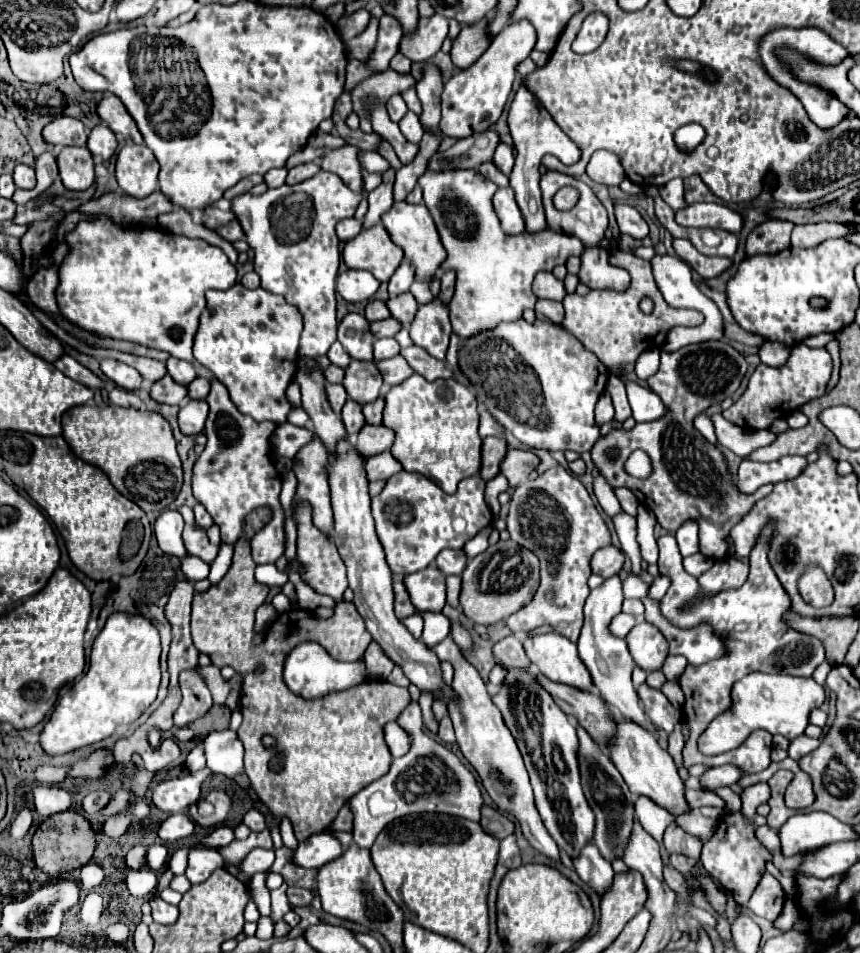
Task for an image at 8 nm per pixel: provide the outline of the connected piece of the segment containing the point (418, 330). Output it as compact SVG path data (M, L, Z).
M445 272L441 278L441 294L433 298L431 304L423 304L417 310L415 320L411 322L411 338L417 346L423 346L431 356L445 360L445 352L451 338L449 322L449 302L453 296L455 274Z

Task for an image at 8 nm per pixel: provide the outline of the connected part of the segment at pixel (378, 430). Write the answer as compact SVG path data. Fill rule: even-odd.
M365 424L363 430L359 432L355 444L357 444L359 452L361 452L365 458L369 458L369 456L373 456L373 454L385 452L387 448L391 448L391 446L393 446L393 438L395 438L395 434L393 434L393 430L389 430L387 426L383 426L383 424L379 424L379 426L369 426L369 424Z

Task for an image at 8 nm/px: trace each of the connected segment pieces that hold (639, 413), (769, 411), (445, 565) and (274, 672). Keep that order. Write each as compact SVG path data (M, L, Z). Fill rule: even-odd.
M627 382L627 396L629 396L631 410L633 410L633 418L637 422L651 422L665 414L665 406L661 398L649 388Z
M805 344L795 346L787 364L781 368L771 368L767 364L759 364L755 368L755 376L751 376L747 390L743 396L723 412L723 416L747 430L767 430L771 424L779 418L787 418L791 412L795 412L799 406L807 404L809 400L815 400L825 394L827 382L833 372L833 360L831 354L825 348L809 348Z
M443 550L435 564L443 574L461 574L467 566L467 554L463 550Z
M257 508L257 510L253 510L253 514L249 514L249 518L245 518L245 534L241 536L241 542L235 542L235 546L233 546L233 564L231 564L229 572L223 576L223 580L219 584L211 586L209 590L195 592L193 614L191 614L191 634L193 634L195 648L199 652L207 654L217 668L231 666L237 674L243 676L243 684L241 684L243 724L237 734L245 746L245 772L247 772L255 792L265 802L265 806L277 818L289 816L293 822L295 836L299 840L305 840L317 832L327 830L329 824L335 820L337 812L341 810L341 806L351 796L355 796L367 784L371 784L373 780L377 780L389 772L393 756L391 756L389 746L383 738L383 728L387 722L397 720L397 714L401 714L401 710L409 704L411 696L409 696L407 688L395 686L387 680L375 680L375 678L367 678L365 682L351 686L349 690L333 692L333 694L327 694L327 696L321 696L315 700L301 698L301 696L293 694L289 688L285 688L283 664L285 664L289 650L293 650L293 646L297 646L297 642L307 642L307 640L317 642L335 660L359 660L371 642L371 634L365 626L365 620L359 616L359 612L355 610L355 606L351 602L337 602L335 614L325 620L313 616L313 612L309 612L309 610L301 610L301 608L287 610L285 614L279 614L277 620L267 628L263 642L259 646L253 644L255 610L265 602L265 598L269 594L269 586L259 584L253 576L257 564L253 564L253 558L249 554L249 538L253 536L253 530L261 530L261 526L265 526L265 522L269 522L269 514L271 514L269 508ZM265 734L275 738L275 746L271 746L271 748L263 746L261 738Z

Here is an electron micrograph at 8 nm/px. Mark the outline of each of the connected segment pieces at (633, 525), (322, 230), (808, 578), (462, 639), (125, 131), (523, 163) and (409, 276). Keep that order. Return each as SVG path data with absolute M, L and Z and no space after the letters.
M617 514L613 518L615 522L615 530L617 530L617 536L621 540L621 550L627 554L627 558L633 562L635 568L641 568L641 548L637 544L637 522L633 516L629 514Z
M321 170L317 176L289 186L283 184L279 188L269 188L265 194L253 196L249 192L239 194L231 200L231 210L237 214L237 220L241 222L241 228L245 230L245 242L255 252L255 272L261 276L261 288L281 294L291 306L297 306L297 310L303 316L305 328L301 334L301 346L299 346L299 368L295 374L295 382L301 388L303 394L303 410L311 416L313 432L321 438L321 442L327 446L327 450L335 450L335 444L345 438L345 426L341 418L329 408L329 400L325 394L325 376L323 370L317 364L319 356L327 356L329 346L337 340L337 296L335 296L335 278L341 264L341 240L335 234L335 226L343 218L351 218L361 202L361 194L349 190L337 174Z
M809 566L807 572L799 578L799 592L812 606L825 607L833 602L833 586L827 580L825 572L817 566Z
M451 622L451 638L463 650L471 650L473 648L473 638L471 638L469 630L465 626L461 626L459 622Z
M107 94L99 102L97 114L101 116L101 120L107 122L107 126L115 134L121 134L127 140L133 140L135 144L143 144L143 138L141 138L141 132L137 130L137 124L133 122L131 114L125 110L123 102L115 94Z
M521 86L519 92L515 94L515 100L513 100L511 108L509 108L507 118L514 148L517 151L515 166L513 166L513 172L511 172L509 180L511 180L511 188L515 190L517 204L521 208L521 212L523 212L523 216L525 216L529 232L539 232L539 230L547 228L545 212L543 212L543 204L541 204L541 190L539 190L541 158L545 154L551 154L560 159L561 162L565 162L565 164L575 164L575 162L581 160L579 146L573 140L569 140L567 134L561 132L561 128L557 124L551 128L551 120L553 118L549 116L549 112L543 106L539 106L537 98L525 86Z
M403 260L403 262L399 264L399 268L395 270L395 274L391 276L391 280L389 280L389 294L391 294L391 296L397 296L397 294L407 292L409 286L413 284L413 280L415 280L415 274L413 274L411 262L405 262L405 260Z

